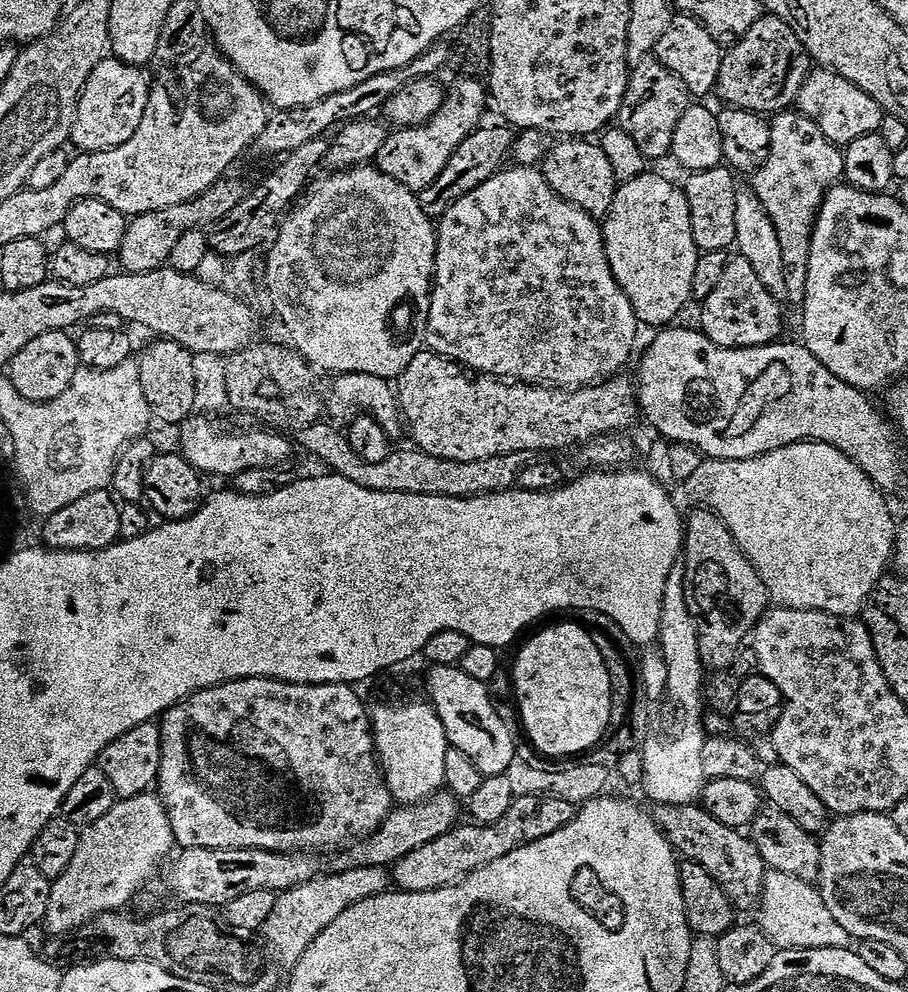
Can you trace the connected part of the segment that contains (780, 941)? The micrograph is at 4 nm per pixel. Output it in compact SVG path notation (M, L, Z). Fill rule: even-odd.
M791 876L789 880L772 880L776 890L774 902L760 902L759 927L775 949L782 950L816 950L818 948L846 948L851 945L851 936L834 922L825 908L819 891L811 884Z

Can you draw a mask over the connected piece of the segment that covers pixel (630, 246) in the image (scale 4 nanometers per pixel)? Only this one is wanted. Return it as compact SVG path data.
M639 176L633 180L621 183L616 189L616 197L612 199L612 205L608 211L608 215L602 224L604 233L605 254L608 256L608 265L612 268L614 278L619 282L620 289L628 296L628 300L632 303L632 309L636 312L637 321L641 325L644 324L660 324L656 326L668 326L673 323L672 320L684 307L688 304L688 299L692 296L692 287L696 284L696 267L700 264L702 253L694 242L694 234L692 233L692 223L690 222L690 206L684 195L677 197L678 204L670 200L669 196L648 176Z

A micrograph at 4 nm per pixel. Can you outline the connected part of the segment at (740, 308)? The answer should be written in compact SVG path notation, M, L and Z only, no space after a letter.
M741 266L737 272L724 272L716 289L704 300L704 313L700 316L699 327L712 343L720 348L761 348L775 344L781 339L780 331L784 328L784 316L776 305L773 293L764 287L762 281L747 267Z

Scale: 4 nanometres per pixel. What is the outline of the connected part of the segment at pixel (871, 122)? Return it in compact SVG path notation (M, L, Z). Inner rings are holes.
M833 70L810 71L794 104L799 115L813 120L824 137L837 146L852 144L863 136L875 137L885 118L878 102Z

